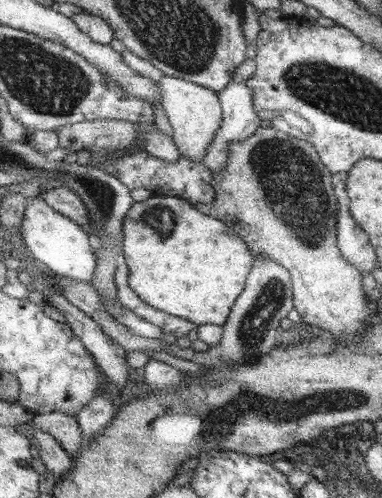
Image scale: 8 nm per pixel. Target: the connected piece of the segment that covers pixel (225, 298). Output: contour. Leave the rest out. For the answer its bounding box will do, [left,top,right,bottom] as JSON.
[123,195,255,326]

